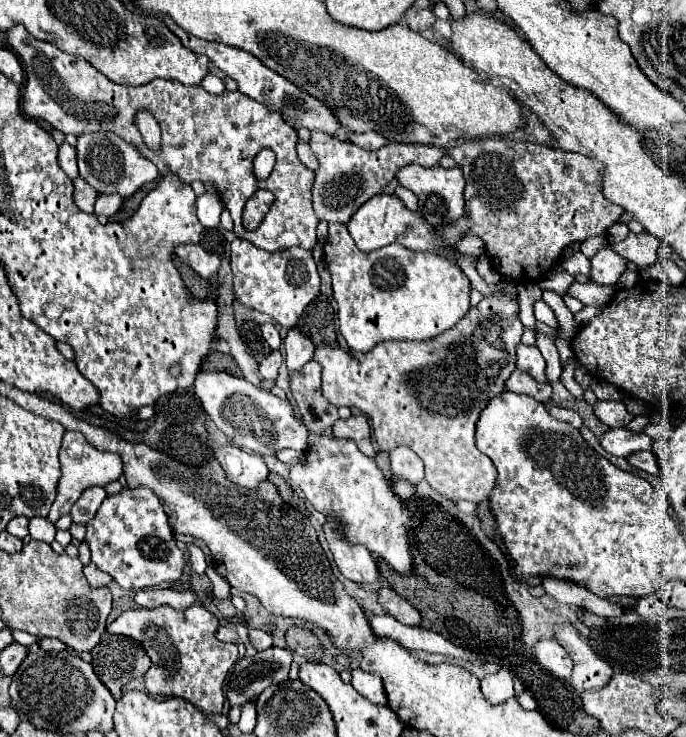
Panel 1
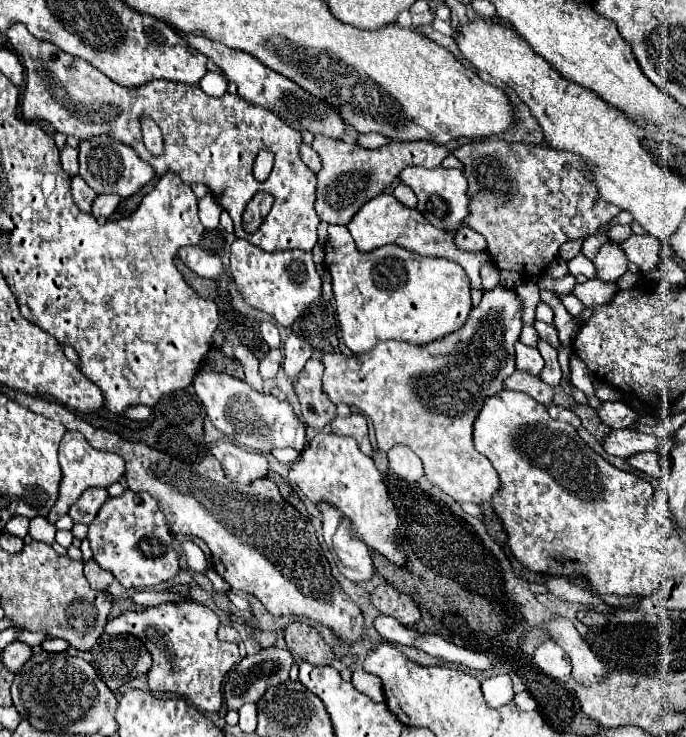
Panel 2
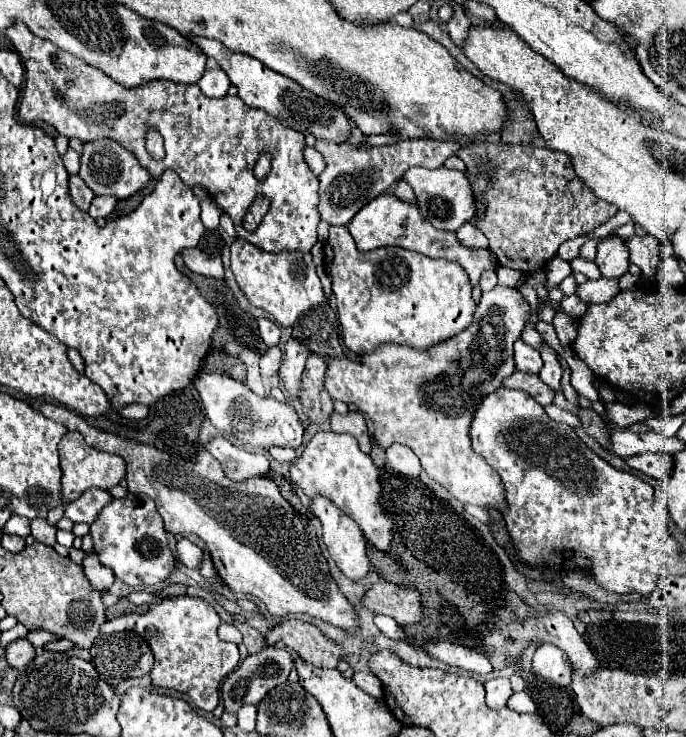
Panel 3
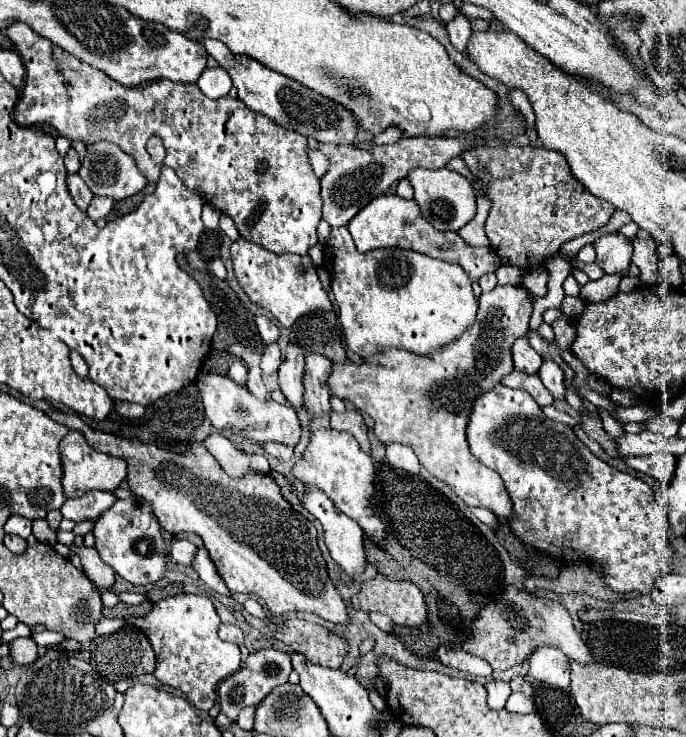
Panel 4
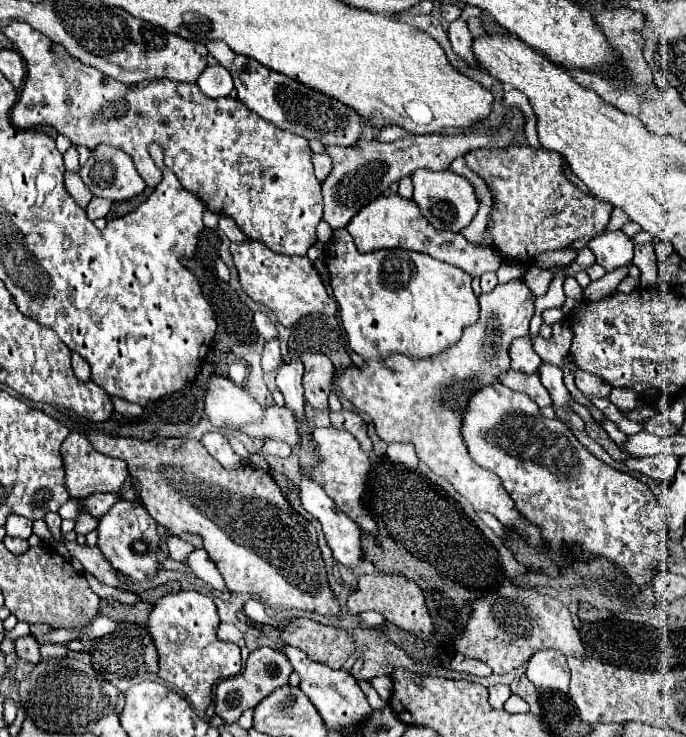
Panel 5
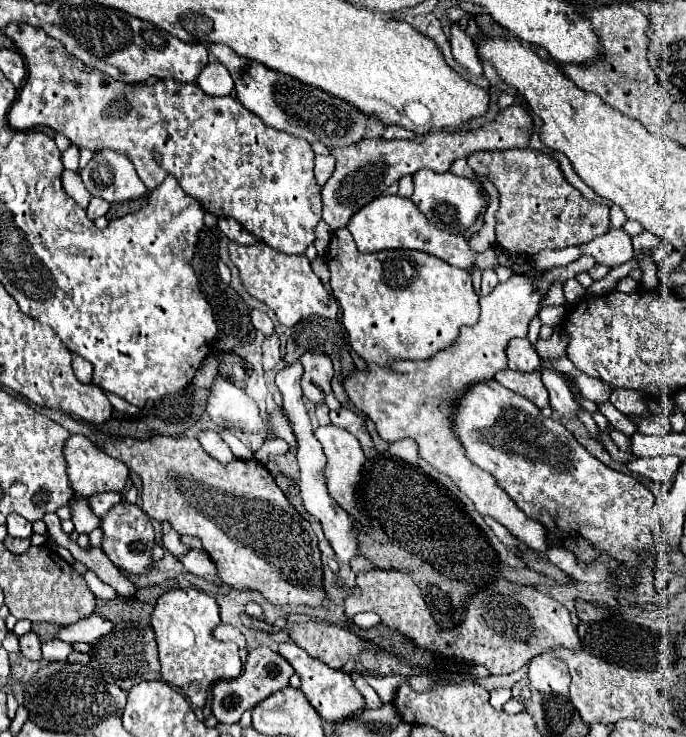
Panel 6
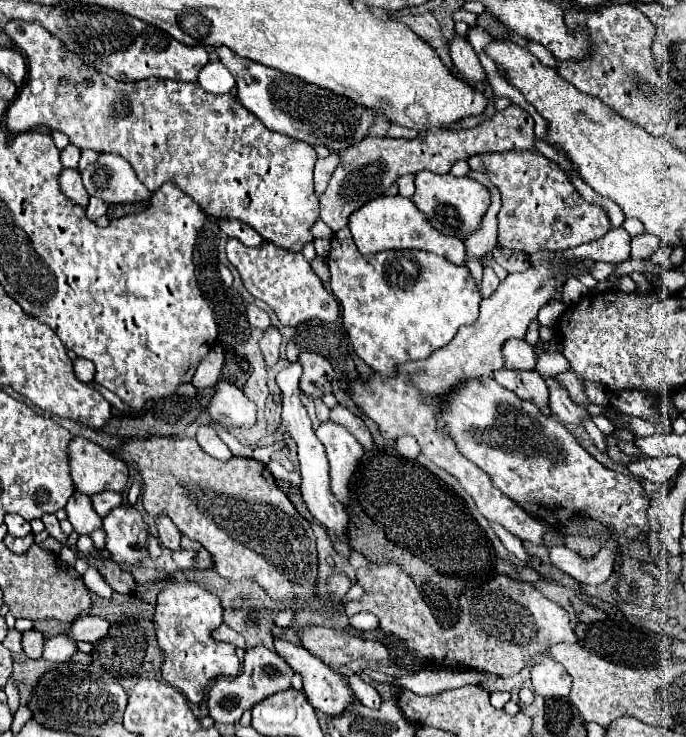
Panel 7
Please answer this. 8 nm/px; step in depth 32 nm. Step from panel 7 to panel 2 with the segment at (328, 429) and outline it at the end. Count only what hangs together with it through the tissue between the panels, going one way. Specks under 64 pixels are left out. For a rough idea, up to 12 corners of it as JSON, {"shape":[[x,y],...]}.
{"shape":[[318,432],[288,480],[396,566],[402,516],[354,438]]}

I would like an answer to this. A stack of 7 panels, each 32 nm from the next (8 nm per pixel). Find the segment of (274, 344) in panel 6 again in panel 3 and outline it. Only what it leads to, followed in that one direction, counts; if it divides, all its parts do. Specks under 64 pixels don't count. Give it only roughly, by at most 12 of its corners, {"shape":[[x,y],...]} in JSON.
{"shape":[[270,346],[260,360],[262,376],[276,374],[282,362],[278,346]]}

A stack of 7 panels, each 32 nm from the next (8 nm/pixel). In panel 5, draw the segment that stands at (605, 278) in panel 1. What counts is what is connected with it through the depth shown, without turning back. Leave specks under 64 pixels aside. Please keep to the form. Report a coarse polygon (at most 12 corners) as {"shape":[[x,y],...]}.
{"shape":[[622,230],[604,232],[586,248],[608,272],[632,262],[634,244]]}

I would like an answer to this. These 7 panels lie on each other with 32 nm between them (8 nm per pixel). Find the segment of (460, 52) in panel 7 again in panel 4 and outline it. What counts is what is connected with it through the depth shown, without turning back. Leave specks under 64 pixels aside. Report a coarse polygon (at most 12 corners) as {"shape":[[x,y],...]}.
{"shape":[[458,14],[448,24],[452,46],[468,56],[470,22]]}

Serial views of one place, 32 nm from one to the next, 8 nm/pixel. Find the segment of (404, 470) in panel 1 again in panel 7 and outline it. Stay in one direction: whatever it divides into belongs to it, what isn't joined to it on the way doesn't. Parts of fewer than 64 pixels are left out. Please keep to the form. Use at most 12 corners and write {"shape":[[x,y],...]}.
{"shape":[[400,436],[394,448],[404,458],[416,458],[420,452],[414,436]]}

